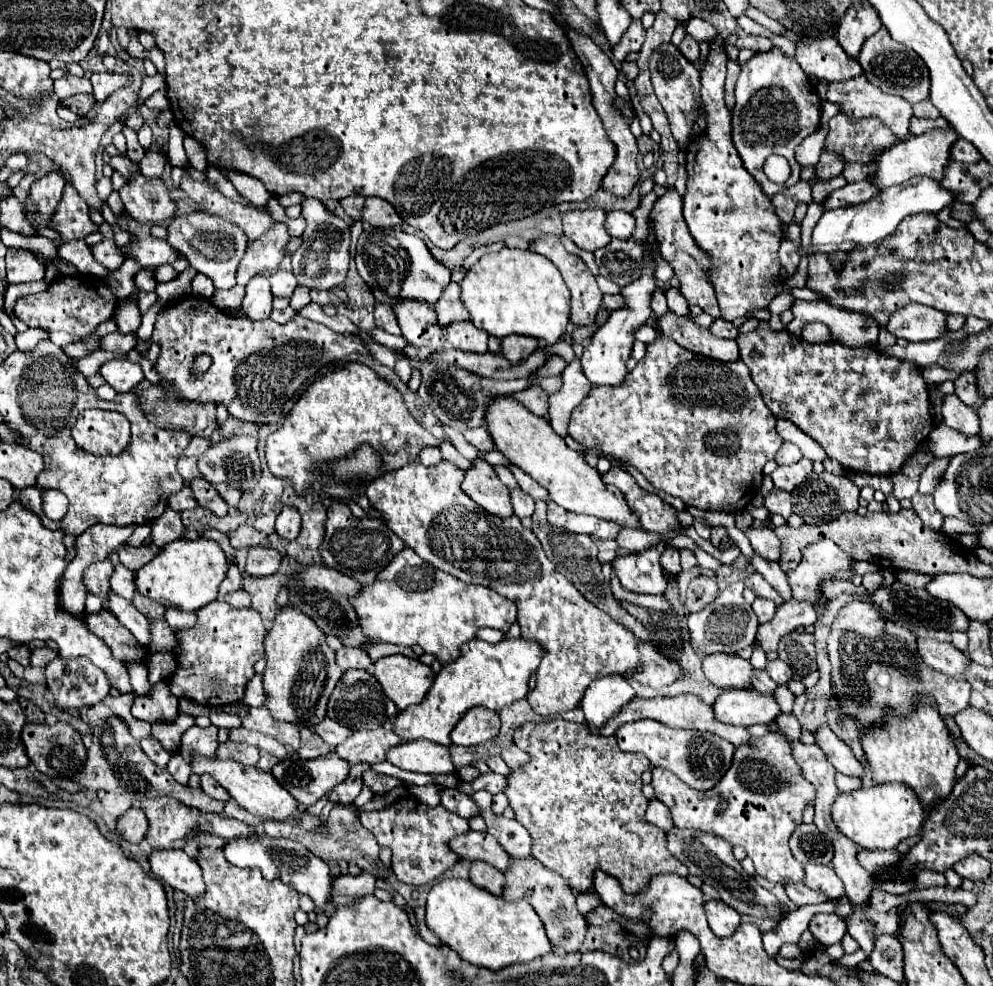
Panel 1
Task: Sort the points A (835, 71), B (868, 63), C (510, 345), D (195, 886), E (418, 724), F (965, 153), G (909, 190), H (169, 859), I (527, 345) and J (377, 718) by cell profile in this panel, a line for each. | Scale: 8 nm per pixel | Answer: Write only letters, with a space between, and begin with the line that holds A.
A
B
C I
D H
E
F
G
J

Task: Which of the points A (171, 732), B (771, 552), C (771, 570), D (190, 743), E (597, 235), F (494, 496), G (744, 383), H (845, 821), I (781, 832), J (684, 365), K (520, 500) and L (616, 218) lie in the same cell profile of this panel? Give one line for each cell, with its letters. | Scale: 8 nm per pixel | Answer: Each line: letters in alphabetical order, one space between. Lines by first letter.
A
B
C
D
E
F
G J
H
I
K
L

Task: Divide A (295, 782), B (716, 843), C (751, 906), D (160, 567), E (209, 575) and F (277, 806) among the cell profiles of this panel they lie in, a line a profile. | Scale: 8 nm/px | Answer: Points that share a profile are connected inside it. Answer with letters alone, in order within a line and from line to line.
A
B C
D E
F

